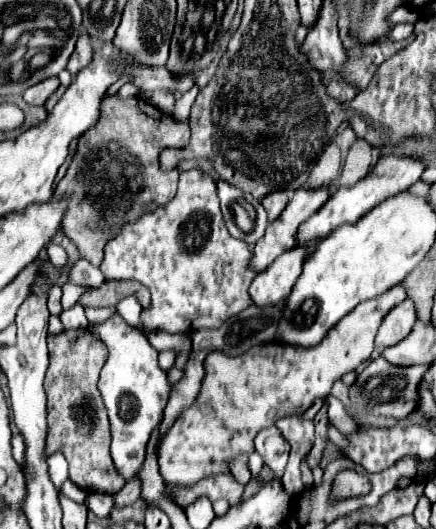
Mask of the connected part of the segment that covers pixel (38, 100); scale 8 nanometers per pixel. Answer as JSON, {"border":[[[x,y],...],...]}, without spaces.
{"border":[[[59,78],[43,80],[43,82],[35,84],[35,86],[31,86],[29,90],[25,90],[23,98],[25,98],[25,102],[31,104],[31,106],[43,106],[45,100],[57,90],[57,86],[59,86]]]}

